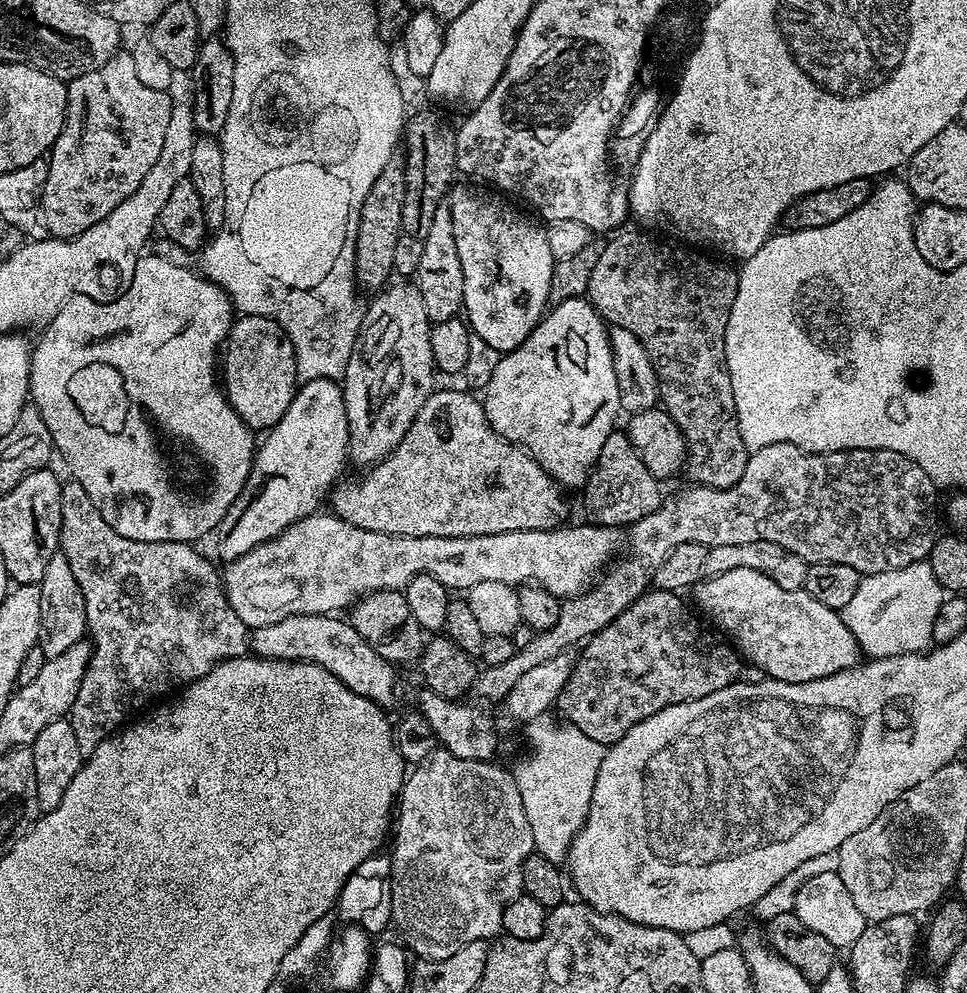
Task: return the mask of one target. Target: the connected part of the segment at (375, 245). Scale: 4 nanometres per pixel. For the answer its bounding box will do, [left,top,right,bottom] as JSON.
[356,154,405,289]

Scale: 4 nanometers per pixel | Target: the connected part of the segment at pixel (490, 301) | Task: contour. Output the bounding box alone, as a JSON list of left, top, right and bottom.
[450,186,554,354]

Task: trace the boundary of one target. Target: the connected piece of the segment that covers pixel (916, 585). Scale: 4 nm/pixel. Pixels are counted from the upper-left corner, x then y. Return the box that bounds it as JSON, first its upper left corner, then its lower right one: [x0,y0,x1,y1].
[842,561,946,658]

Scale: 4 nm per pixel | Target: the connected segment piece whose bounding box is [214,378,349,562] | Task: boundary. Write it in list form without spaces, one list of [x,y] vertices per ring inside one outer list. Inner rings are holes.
[[[318,378],[317,380],[305,380],[296,389],[296,397],[290,402],[290,406],[286,410],[286,414],[282,414],[279,422],[273,428],[267,429],[265,440],[259,441],[256,454],[252,458],[252,472],[246,478],[244,489],[238,494],[238,498],[228,508],[227,514],[222,518],[218,531],[215,533],[214,540],[220,543],[221,561],[236,560],[242,554],[246,554],[250,550],[254,550],[254,546],[258,546],[262,542],[272,540],[278,534],[285,532],[290,525],[295,524],[297,520],[313,515],[317,511],[316,508],[320,503],[325,503],[326,497],[331,493],[334,485],[345,475],[344,464],[349,463],[348,459],[348,419],[344,413],[344,389],[337,381],[327,380],[326,378]]]

